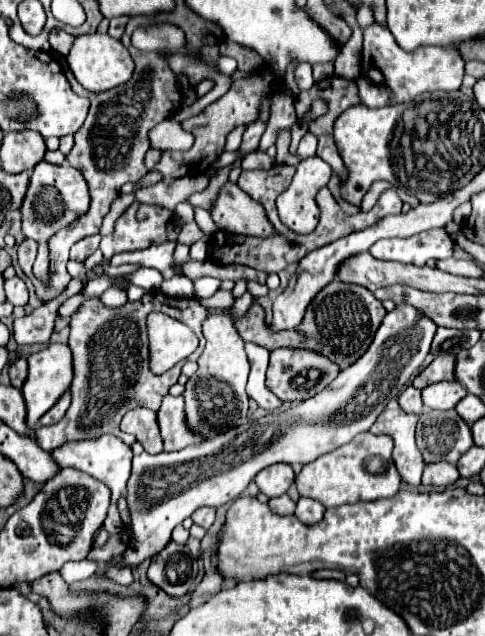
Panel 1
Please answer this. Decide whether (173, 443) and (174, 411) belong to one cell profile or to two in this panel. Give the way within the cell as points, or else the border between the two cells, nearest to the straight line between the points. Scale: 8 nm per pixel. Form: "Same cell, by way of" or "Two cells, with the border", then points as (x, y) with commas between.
Same cell, by way of (180, 428)

